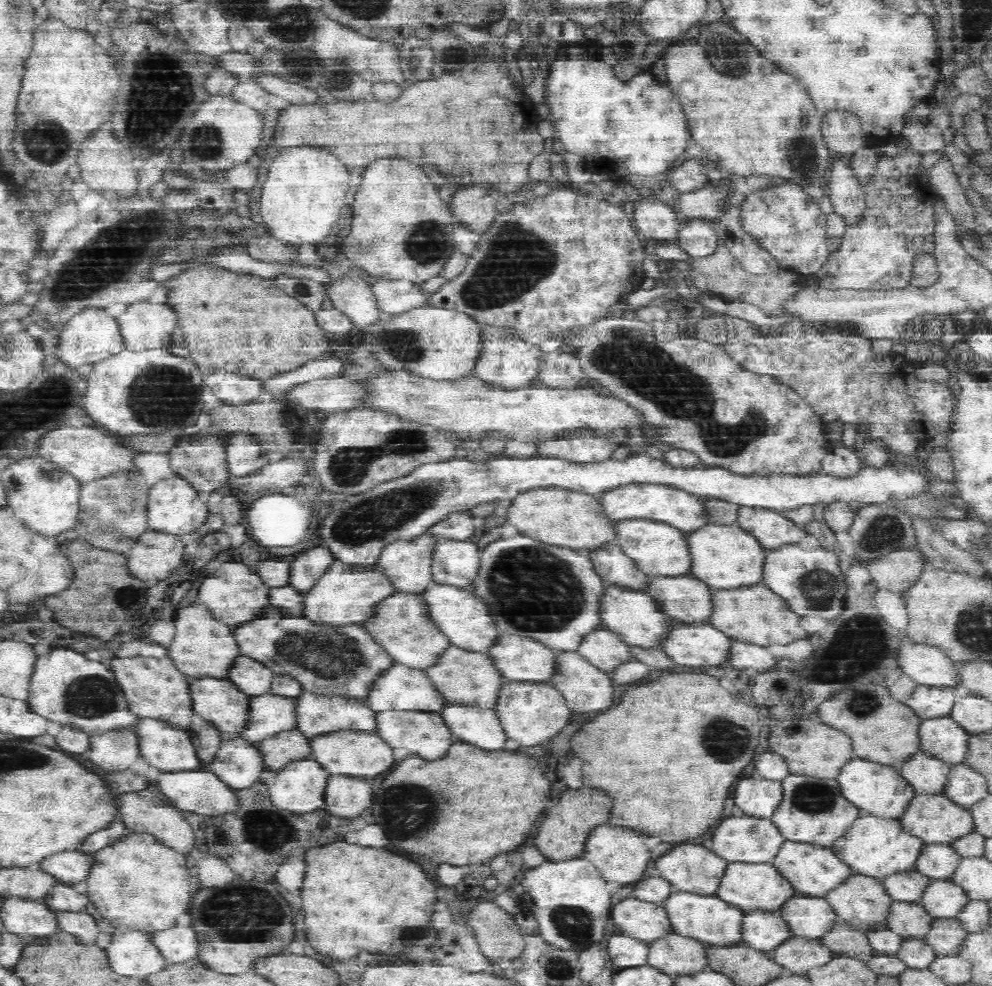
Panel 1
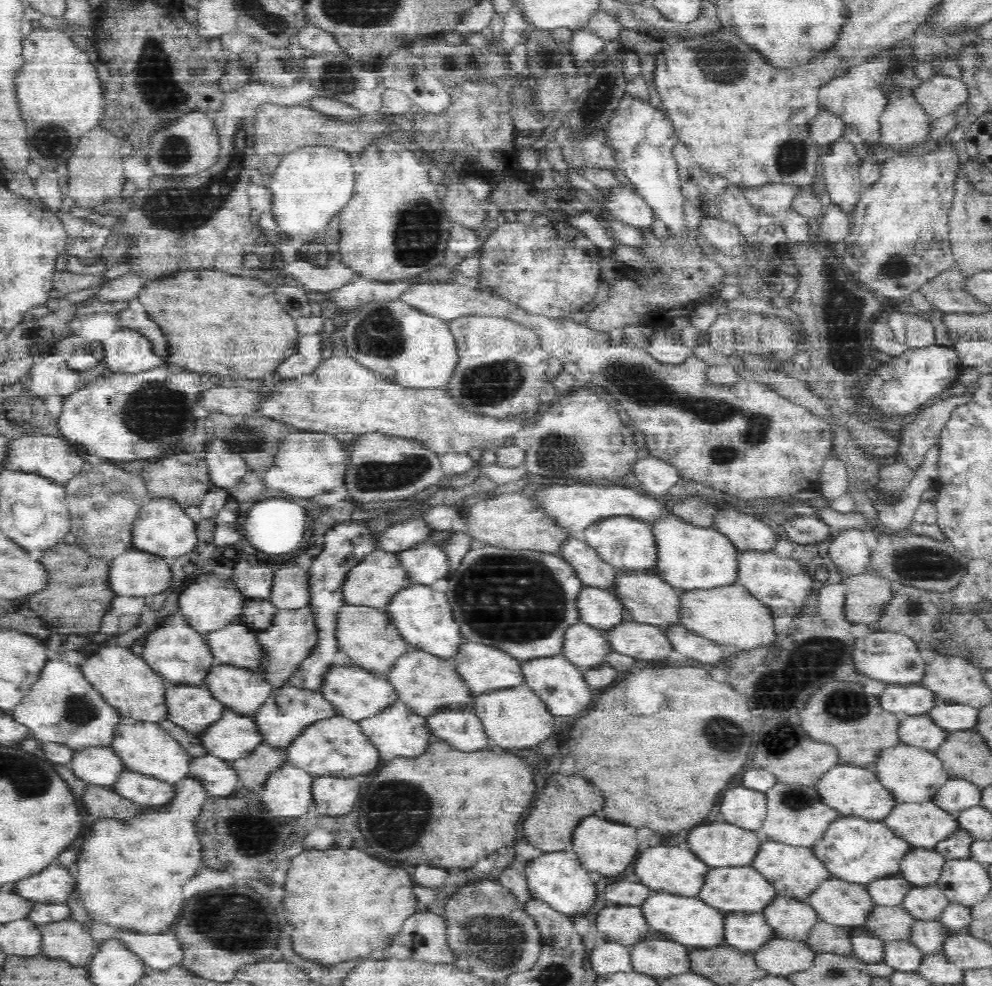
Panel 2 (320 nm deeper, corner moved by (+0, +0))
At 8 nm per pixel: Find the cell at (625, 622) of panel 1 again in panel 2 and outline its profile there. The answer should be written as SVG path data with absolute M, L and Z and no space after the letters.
M585 586L577 600L581 621L605 632L630 620L625 604L614 590Z

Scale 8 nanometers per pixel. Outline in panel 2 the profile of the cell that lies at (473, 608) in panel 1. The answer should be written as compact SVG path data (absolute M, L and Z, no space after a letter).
M413 583L394 596L386 609L392 613L393 623L401 629L414 650L422 649L450 659L456 656L464 644L461 626L458 626L457 620L452 616L454 612L446 594L432 590L430 585Z

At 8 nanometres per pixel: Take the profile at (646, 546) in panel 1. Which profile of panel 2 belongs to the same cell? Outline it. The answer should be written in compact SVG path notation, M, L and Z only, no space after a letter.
M615 516L589 525L579 535L598 551L598 554L623 572L651 572L658 562L657 537L653 526L642 519Z

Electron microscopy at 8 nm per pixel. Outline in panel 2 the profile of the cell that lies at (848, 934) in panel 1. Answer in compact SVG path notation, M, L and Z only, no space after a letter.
M824 920L816 923L809 932L806 943L819 953L836 953L852 955L853 942L851 939L853 927L838 926Z

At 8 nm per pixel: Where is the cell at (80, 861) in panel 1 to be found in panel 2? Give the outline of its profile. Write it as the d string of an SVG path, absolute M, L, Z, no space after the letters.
M52 864L38 874L17 880L14 889L37 902L64 902L77 890L77 875L73 866Z

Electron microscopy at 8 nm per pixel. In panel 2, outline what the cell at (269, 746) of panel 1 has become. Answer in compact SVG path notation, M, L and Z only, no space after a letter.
M264 742L258 745L249 756L232 762L238 771L239 779L246 789L259 791L262 784L277 768L288 762L287 749L270 746Z

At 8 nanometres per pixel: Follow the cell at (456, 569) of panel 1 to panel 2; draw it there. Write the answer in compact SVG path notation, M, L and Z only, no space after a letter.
M420 543L414 548L401 552L401 559L409 569L410 580L418 584L434 584L440 578L448 578L450 560L441 544Z

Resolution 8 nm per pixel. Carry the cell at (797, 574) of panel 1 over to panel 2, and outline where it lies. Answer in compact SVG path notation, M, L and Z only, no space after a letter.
M743 551L741 554L741 571L737 582L743 584L754 596L772 608L775 615L788 615L793 619L802 616L806 602L816 600L818 594L814 590L815 578L810 576L808 568L793 557L782 558L772 551Z

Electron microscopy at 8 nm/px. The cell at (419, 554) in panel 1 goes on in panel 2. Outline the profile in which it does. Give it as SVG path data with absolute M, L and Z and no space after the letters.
M381 548L366 555L360 564L350 571L344 586L344 598L347 603L366 605L374 608L386 608L401 590L408 588L410 580L409 569L405 567L400 552L386 552Z

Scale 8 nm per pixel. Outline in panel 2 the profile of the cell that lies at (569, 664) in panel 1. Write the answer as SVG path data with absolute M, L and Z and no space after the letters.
M560 653L540 659L530 659L524 662L525 684L534 689L546 707L555 716L574 716L590 708L592 704L592 687L584 676L584 668L570 662L566 655Z

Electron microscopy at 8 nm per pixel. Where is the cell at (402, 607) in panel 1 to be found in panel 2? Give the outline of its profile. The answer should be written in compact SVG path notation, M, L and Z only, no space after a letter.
M347 603L338 612L337 619L336 636L341 659L352 665L369 669L378 675L387 675L397 666L400 659L414 650L401 629L393 623L392 613L386 608Z

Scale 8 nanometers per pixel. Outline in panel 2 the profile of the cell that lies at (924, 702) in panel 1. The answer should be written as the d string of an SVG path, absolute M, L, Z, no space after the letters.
M921 683L892 684L886 687L886 692L879 697L882 708L886 711L910 715L926 715L940 702L938 694L933 689L926 688Z

